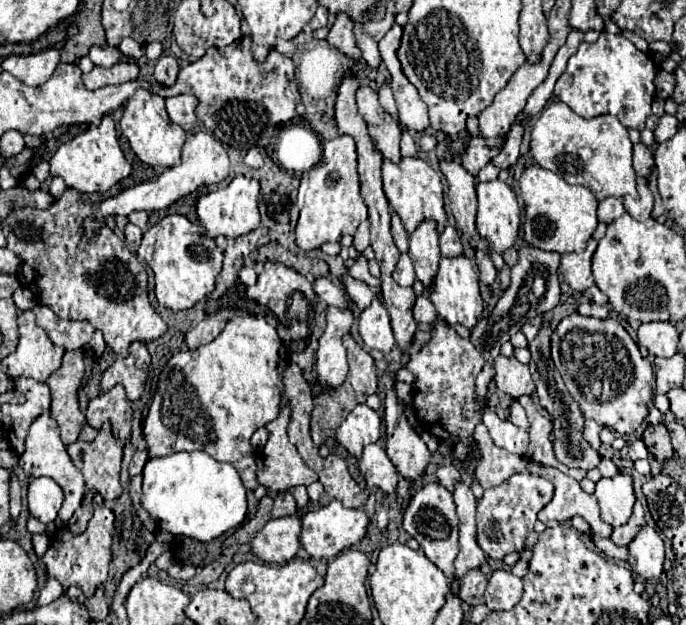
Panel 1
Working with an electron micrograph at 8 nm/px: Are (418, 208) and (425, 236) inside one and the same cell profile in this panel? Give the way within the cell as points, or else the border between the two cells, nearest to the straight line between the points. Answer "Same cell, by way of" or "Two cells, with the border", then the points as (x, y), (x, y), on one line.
Two cells, with the border (409, 235), (426, 220), (436, 222), (436, 228), (439, 233)

